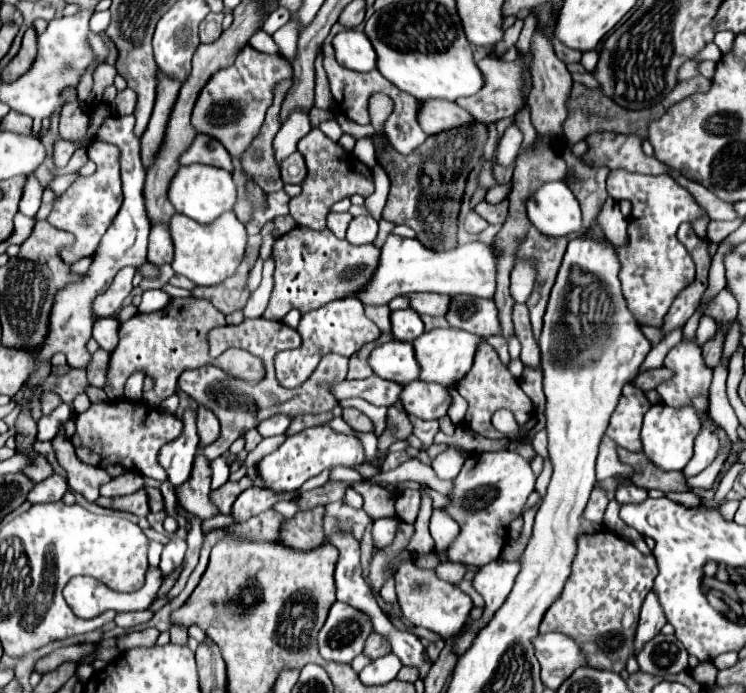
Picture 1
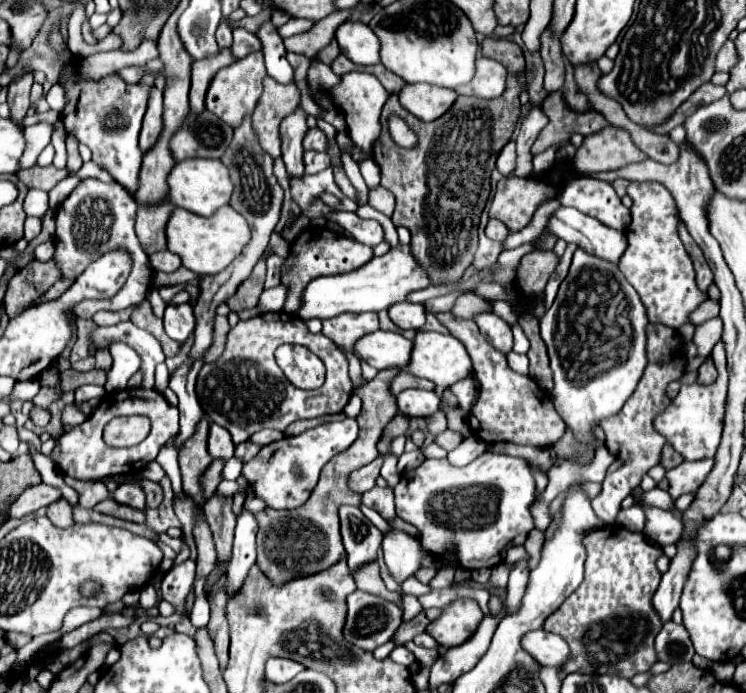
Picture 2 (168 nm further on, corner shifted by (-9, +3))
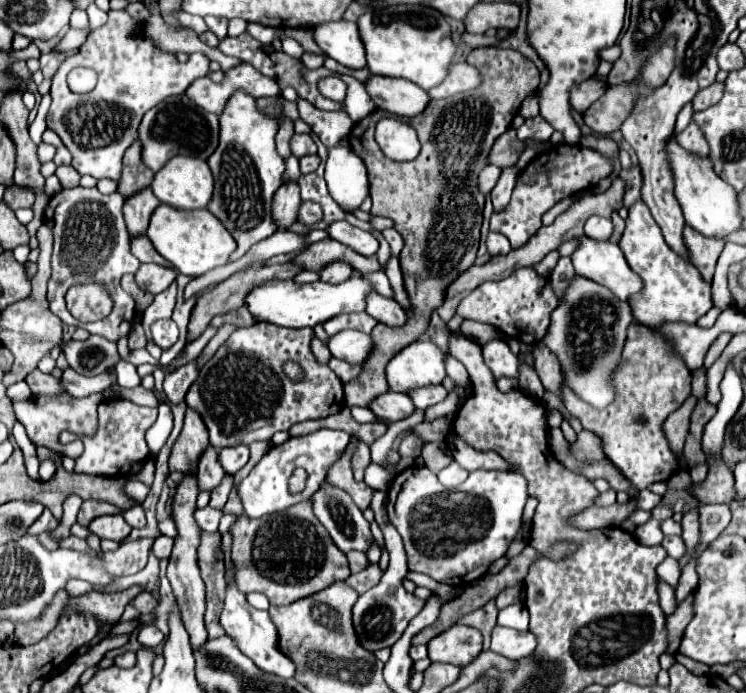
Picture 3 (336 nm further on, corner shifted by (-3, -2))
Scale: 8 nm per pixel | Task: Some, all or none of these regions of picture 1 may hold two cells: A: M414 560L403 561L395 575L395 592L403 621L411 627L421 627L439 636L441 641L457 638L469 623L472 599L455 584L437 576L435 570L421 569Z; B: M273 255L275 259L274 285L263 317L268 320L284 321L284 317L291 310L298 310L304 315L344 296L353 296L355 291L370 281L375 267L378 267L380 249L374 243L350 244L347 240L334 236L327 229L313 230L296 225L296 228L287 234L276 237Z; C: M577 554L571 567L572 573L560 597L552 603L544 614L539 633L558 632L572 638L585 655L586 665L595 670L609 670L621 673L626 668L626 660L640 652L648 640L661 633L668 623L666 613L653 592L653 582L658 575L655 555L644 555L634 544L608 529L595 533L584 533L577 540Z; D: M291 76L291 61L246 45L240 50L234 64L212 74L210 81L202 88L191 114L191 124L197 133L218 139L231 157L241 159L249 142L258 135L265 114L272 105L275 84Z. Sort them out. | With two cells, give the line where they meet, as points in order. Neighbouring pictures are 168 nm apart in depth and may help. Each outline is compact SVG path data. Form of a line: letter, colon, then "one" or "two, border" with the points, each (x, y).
A: one
B: one
C: two, border (652, 590), (643, 598), (641, 603), (633, 642), (635, 652)
D: one

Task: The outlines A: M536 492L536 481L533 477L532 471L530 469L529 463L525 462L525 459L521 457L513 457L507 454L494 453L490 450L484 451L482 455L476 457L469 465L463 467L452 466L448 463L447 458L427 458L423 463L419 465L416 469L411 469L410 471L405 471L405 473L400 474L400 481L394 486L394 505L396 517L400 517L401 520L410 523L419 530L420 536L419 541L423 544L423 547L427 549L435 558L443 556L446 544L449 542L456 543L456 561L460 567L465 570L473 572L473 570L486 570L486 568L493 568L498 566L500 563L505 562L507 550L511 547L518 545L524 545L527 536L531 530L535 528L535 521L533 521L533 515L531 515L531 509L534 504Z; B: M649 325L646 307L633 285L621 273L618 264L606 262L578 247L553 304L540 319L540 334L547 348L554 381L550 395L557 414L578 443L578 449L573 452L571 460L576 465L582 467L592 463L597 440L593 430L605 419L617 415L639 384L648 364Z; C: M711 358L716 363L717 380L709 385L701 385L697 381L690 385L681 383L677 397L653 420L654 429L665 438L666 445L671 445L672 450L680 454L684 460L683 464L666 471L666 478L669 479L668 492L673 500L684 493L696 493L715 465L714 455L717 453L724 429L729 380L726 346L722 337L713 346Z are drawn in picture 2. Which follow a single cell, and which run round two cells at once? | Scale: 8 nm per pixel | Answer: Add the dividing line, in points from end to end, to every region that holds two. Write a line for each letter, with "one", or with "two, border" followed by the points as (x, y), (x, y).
A: one
B: one
C: two, border (713, 458), (705, 457), (684, 461)

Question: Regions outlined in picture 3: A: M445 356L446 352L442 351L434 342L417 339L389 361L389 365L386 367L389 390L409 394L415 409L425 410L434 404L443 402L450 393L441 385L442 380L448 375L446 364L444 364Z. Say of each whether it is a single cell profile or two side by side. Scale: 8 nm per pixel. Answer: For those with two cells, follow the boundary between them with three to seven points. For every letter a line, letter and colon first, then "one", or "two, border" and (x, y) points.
A: two, border (440, 384), (429, 384), (415, 388), (409, 394)

